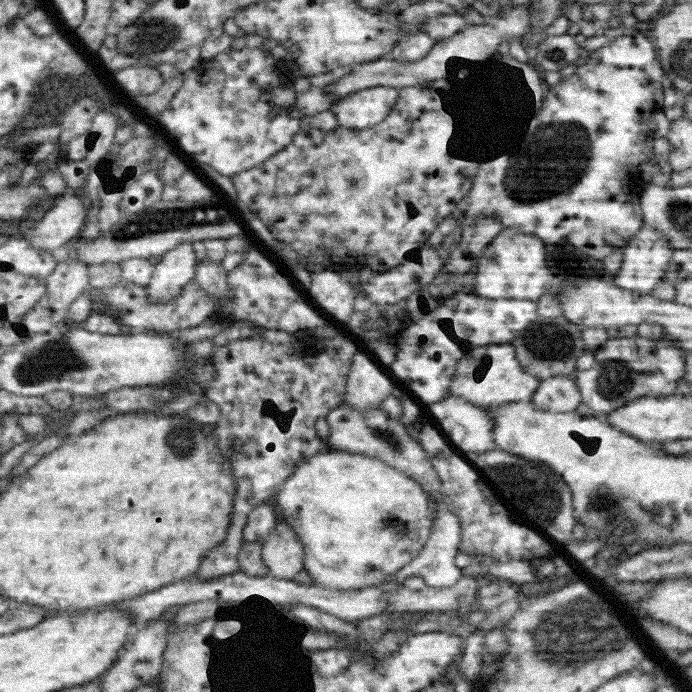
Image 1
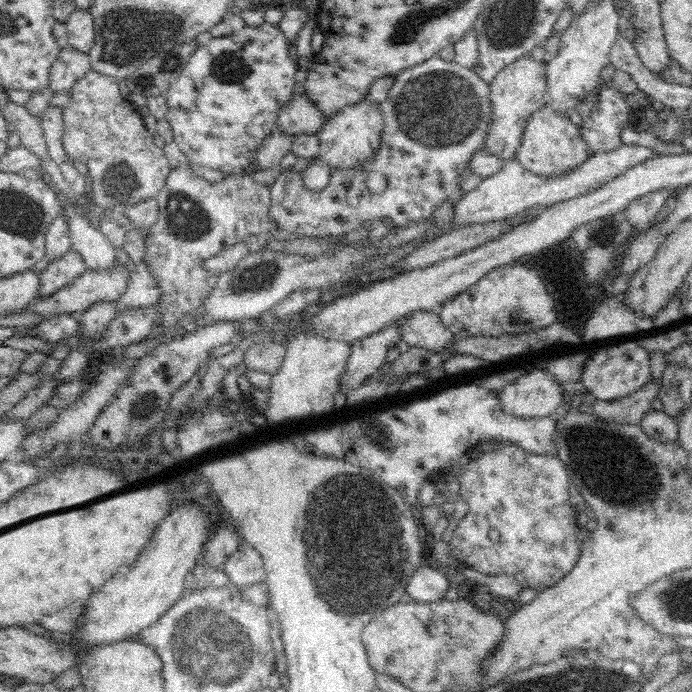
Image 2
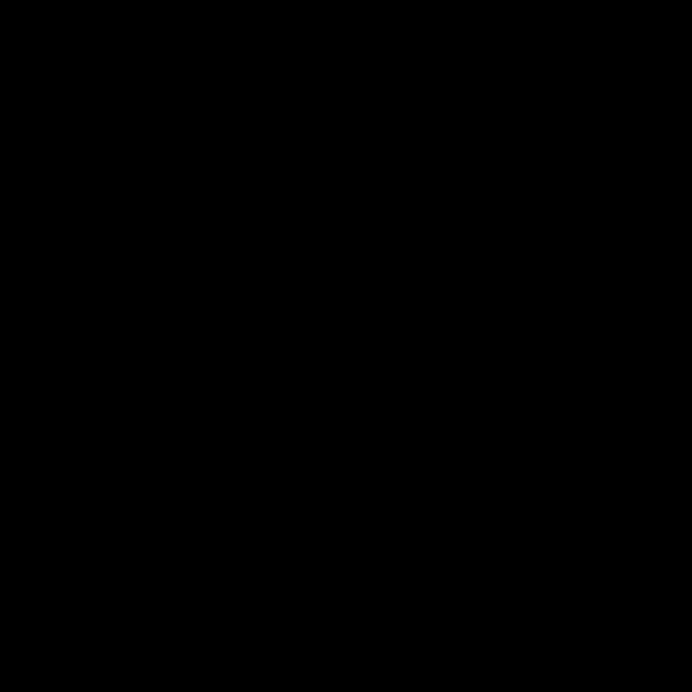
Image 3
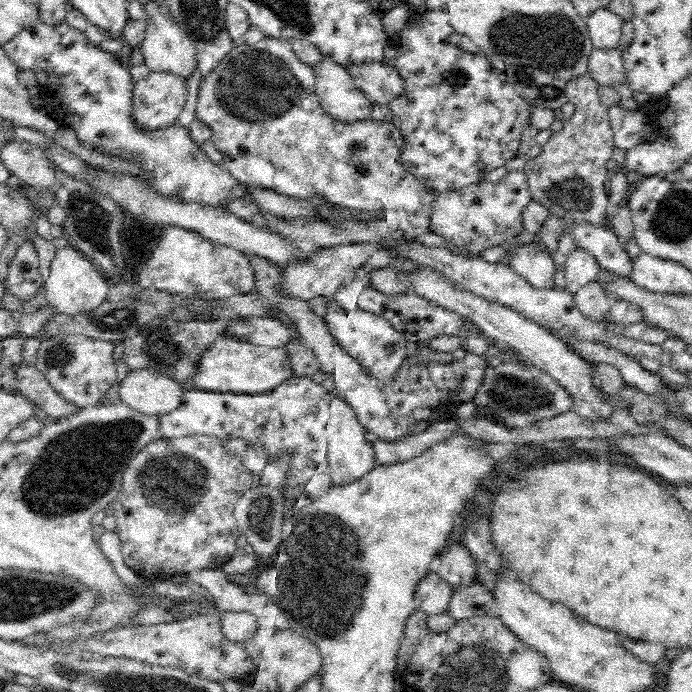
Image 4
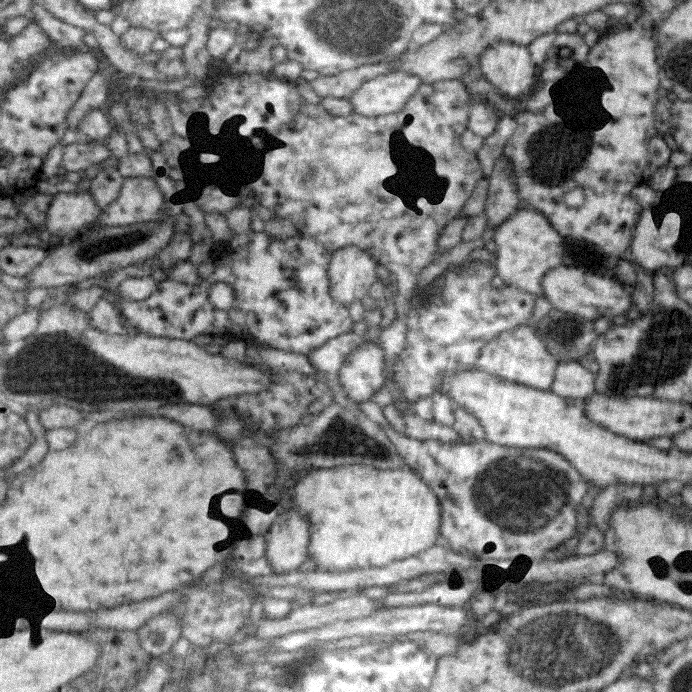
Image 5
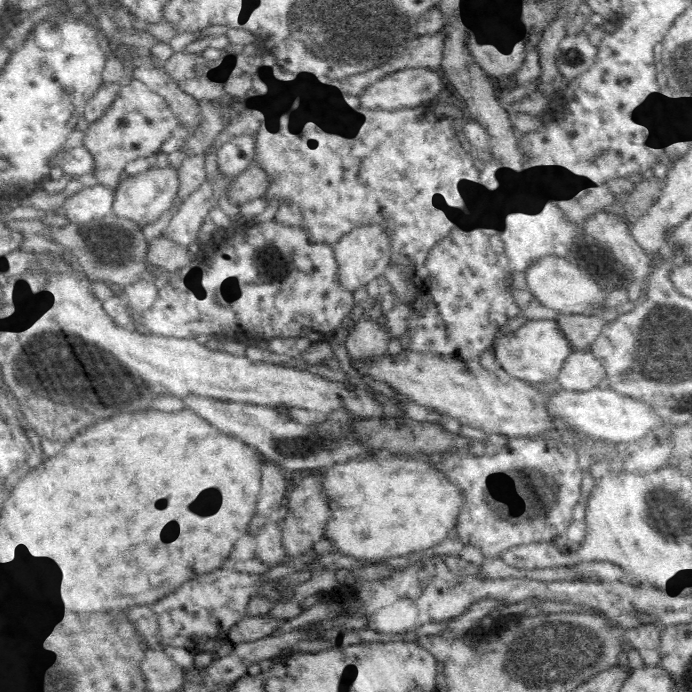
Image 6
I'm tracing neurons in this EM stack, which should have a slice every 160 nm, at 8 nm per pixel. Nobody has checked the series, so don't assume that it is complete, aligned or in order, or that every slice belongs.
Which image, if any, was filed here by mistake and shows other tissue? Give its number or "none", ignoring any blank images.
none

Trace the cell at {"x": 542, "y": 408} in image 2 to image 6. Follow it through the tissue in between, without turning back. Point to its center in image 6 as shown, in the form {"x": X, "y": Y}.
{"x": 580, "y": 373}

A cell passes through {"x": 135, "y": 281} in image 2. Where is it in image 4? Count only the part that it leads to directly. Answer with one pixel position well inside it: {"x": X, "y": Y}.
{"x": 532, "y": 262}

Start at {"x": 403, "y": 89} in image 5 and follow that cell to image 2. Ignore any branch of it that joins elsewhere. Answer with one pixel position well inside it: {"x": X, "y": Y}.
{"x": 349, "y": 143}

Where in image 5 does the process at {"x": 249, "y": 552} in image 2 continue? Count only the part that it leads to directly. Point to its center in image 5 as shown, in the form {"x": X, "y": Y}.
{"x": 287, "y": 542}

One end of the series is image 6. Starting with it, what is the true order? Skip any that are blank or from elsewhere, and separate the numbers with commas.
6, 5, 1, 4, 2

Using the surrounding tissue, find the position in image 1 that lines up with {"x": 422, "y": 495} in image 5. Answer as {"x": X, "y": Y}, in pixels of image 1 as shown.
{"x": 432, "y": 486}

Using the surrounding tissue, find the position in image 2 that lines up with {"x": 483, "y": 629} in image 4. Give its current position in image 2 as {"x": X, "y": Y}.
{"x": 197, "y": 596}

